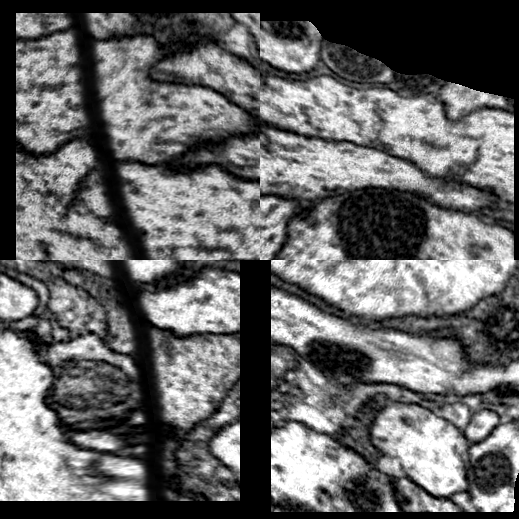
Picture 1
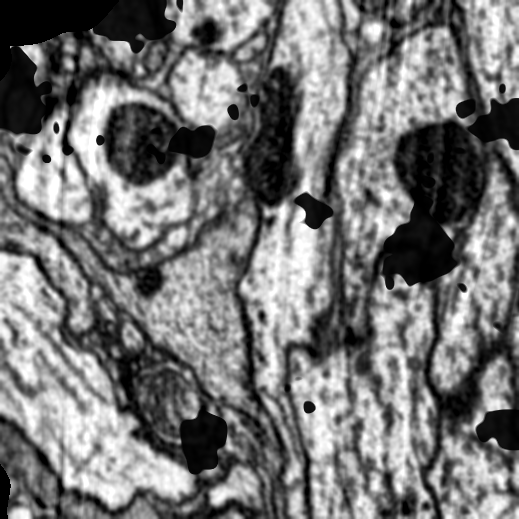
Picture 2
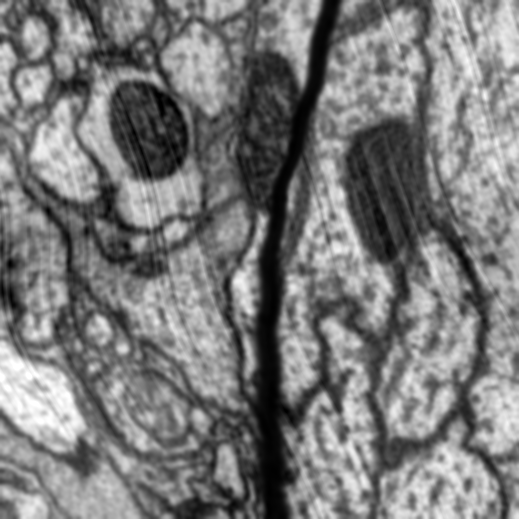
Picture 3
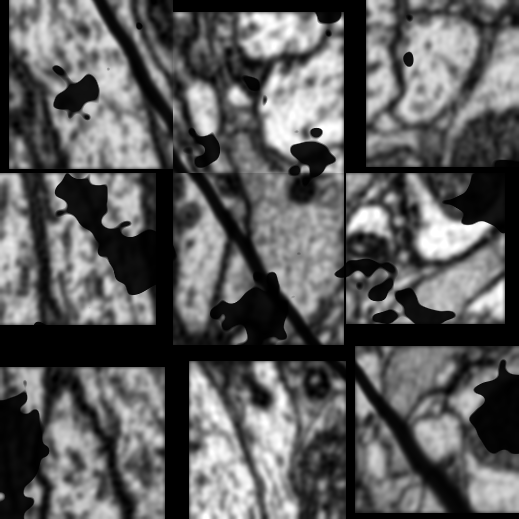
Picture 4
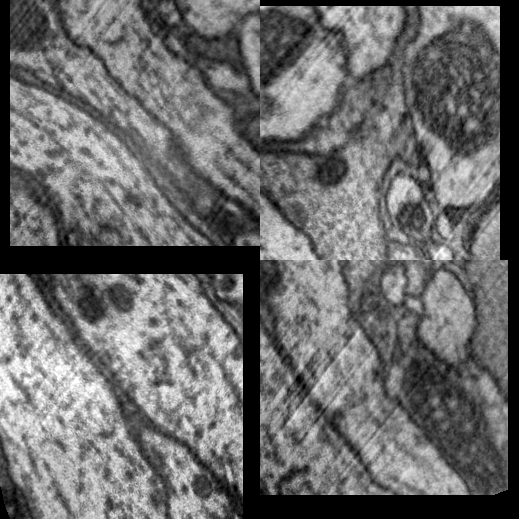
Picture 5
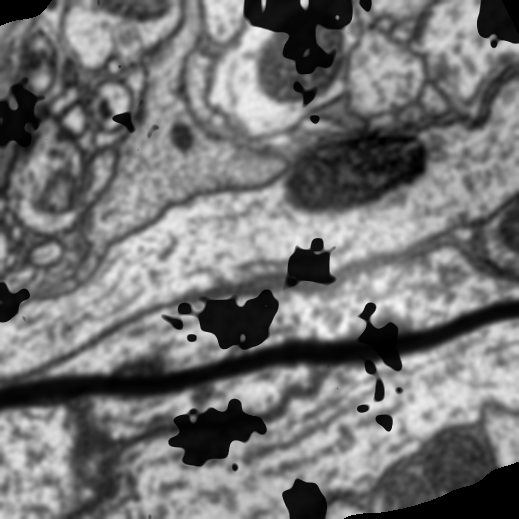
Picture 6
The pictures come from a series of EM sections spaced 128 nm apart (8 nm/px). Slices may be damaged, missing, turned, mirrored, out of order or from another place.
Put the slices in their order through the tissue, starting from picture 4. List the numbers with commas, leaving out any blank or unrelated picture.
4, 5, 6, 3, 2, 1

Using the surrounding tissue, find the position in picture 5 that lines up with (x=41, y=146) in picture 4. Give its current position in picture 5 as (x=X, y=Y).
(x=59, y=239)

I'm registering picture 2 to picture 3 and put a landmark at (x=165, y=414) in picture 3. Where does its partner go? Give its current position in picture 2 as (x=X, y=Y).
(x=177, y=410)

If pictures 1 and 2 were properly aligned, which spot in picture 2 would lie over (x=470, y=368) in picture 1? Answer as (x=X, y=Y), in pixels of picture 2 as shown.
(x=304, y=70)

